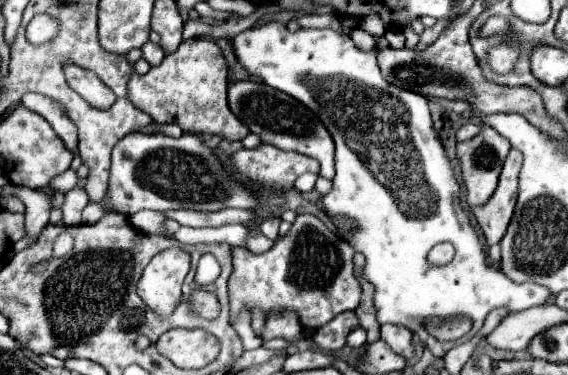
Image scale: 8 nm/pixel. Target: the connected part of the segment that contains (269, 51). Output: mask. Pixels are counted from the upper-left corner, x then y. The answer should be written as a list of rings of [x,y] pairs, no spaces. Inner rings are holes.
[[[279,20],[257,24],[257,28],[253,26],[233,38],[233,54],[251,76],[257,76],[263,84],[297,98],[301,104],[313,110],[331,132],[335,140],[337,174],[333,178],[331,192],[323,198],[323,208],[327,216],[345,214],[357,222],[357,230],[351,234],[349,242],[367,258],[365,278],[375,286],[379,324],[403,324],[411,332],[417,332],[419,340],[435,356],[445,356],[445,352],[449,352],[453,346],[473,338],[481,330],[485,316],[491,310],[507,308],[511,314],[531,306],[543,306],[551,292],[535,282],[513,282],[487,262],[479,234],[471,228],[467,214],[459,212],[457,216],[455,212],[453,200],[459,198],[461,186],[433,128],[427,98],[389,84],[381,76],[377,52],[379,44],[375,44],[371,50],[362,51],[347,34],[339,34],[331,28],[299,28],[297,32],[289,32]],[[348,82],[350,91],[354,92],[344,92]],[[439,242],[451,242],[457,250],[455,258],[445,266],[435,266],[427,260],[429,250]],[[455,316],[467,316],[473,322],[473,328],[459,340],[441,342],[425,328],[425,318],[449,320]]]

